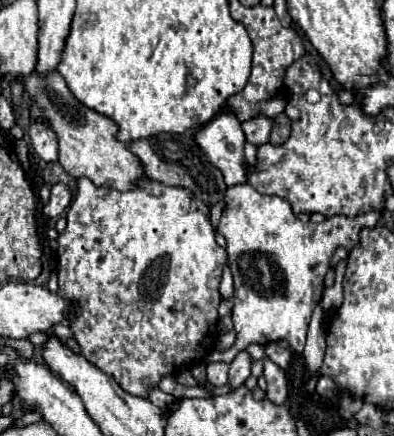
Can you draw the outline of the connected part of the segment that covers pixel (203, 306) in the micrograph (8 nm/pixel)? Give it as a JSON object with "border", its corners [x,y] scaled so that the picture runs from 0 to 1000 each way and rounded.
{"border":[[[195,408],[195,436],[180,459],[180,472],[170,477],[170,523],[150,537],[150,615],[145,615],[145,638],[150,638],[150,674],[180,693],[195,693],[195,729],[185,734],[185,766],[195,789],[206,794],[211,817],[246,839],[256,853],[277,858],[292,867],[292,876],[327,904],[338,908],[368,908],[378,890],[393,890],[409,862],[454,853],[470,835],[500,835],[520,817],[530,817],[551,798],[551,748],[546,739],[556,734],[551,725],[551,702],[561,697],[561,674],[556,674],[556,647],[561,647],[561,619],[576,596],[576,578],[551,564],[546,555],[546,532],[530,505],[530,477],[500,459],[485,436],[459,431],[459,427],[419,427],[409,417],[383,417],[378,408],[353,408],[343,417],[343,431],[302,440],[277,427],[241,427],[221,408]]]}

